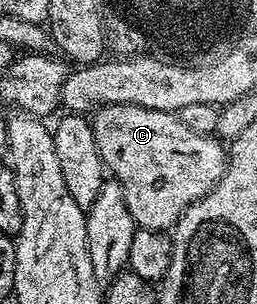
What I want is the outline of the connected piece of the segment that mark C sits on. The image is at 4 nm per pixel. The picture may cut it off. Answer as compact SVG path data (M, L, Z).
M104 105L93 110L92 124L98 156L122 184L124 203L128 203L128 211L132 211L132 219L139 229L169 230L177 225L183 211L209 193L226 170L227 146L217 136L192 131L192 127L178 118L177 112L165 113L140 105Z

